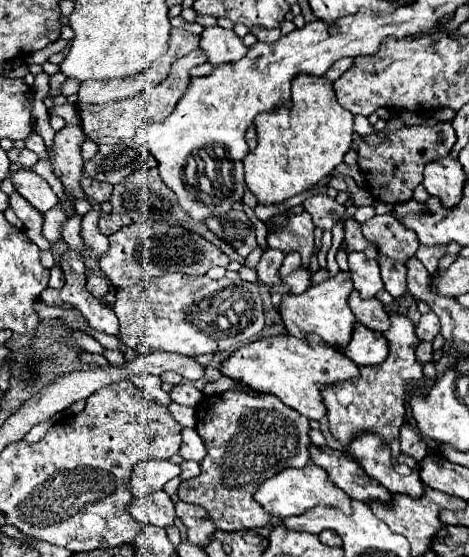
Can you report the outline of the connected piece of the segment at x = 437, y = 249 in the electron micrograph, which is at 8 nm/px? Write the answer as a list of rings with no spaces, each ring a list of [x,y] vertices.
[[[419,246],[415,258],[423,262],[423,266],[429,270],[429,274],[433,274],[437,270],[437,262],[439,258],[445,256],[445,246]]]

